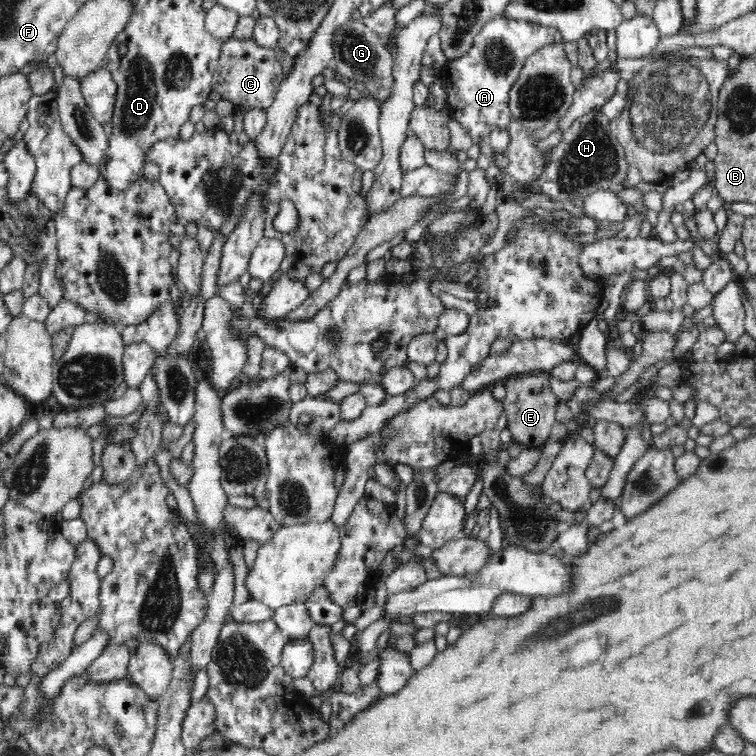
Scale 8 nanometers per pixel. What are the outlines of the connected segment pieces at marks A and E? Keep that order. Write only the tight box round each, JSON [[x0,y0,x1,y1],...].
[[441,19,564,140],[502,372,559,449]]

